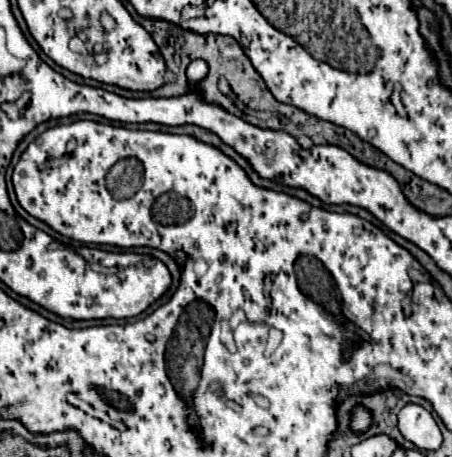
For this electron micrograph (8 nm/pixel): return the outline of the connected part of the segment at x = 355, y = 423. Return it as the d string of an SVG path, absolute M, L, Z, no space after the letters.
M356 405L350 413L350 429L356 435L362 435L370 429L370 425L372 425L372 413L364 405Z

